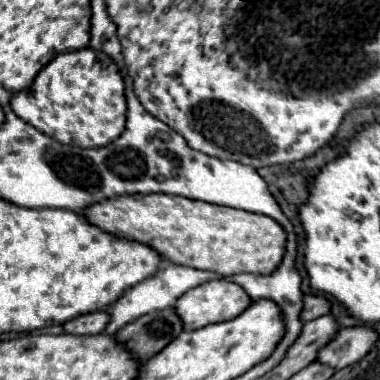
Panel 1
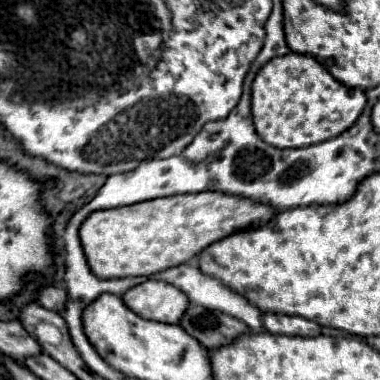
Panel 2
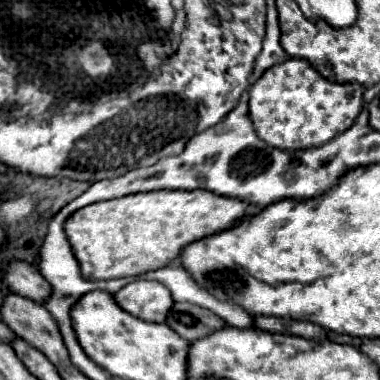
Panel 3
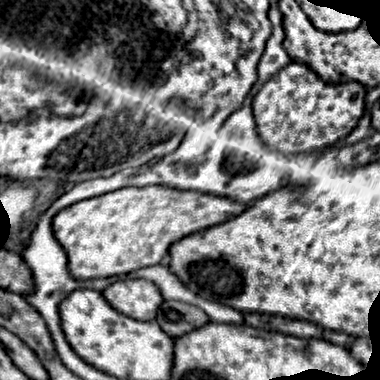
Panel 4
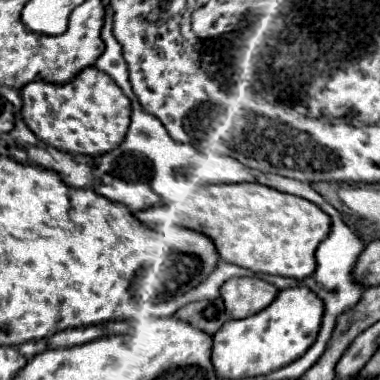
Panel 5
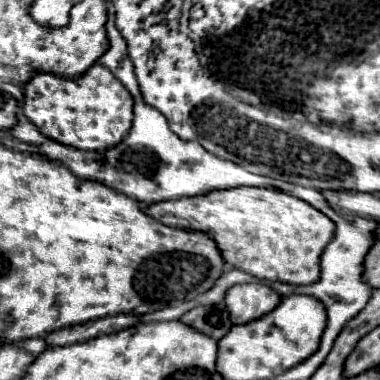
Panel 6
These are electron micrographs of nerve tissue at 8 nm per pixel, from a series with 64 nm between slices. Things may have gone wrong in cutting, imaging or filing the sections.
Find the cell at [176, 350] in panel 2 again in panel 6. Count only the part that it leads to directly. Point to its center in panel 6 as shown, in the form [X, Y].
[255, 352]

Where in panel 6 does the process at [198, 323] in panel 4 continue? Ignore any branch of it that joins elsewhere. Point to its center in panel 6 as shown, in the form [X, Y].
[214, 321]

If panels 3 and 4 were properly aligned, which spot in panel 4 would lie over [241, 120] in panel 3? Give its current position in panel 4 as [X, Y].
[246, 123]

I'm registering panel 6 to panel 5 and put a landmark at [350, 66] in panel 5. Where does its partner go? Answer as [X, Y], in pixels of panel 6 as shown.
[348, 71]

